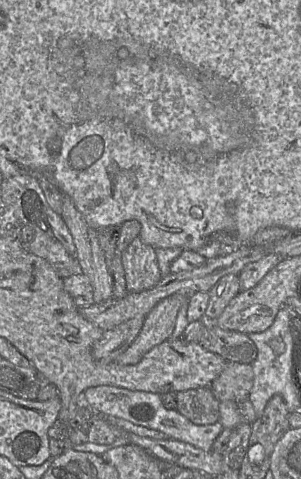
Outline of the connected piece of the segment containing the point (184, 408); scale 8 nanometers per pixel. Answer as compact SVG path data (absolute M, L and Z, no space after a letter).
M211 387L177 392L177 410L196 425L212 425L220 419L220 401Z

